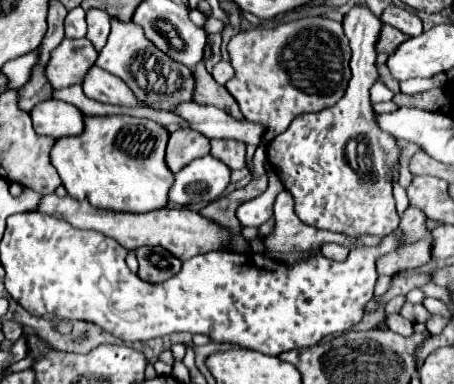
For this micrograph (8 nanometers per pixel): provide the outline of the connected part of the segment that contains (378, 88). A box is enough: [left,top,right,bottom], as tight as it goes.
[370,82,392,102]

